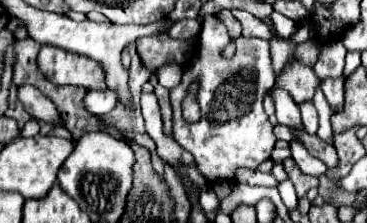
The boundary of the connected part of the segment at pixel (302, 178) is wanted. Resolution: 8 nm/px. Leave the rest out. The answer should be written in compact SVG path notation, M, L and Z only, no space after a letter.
M291 157L283 161L283 167L285 167L289 179L291 179L293 185L295 185L295 189L297 189L297 197L299 197L299 199L303 199L311 187L317 187L317 185L319 185L319 181L317 181L315 177L303 175Z

